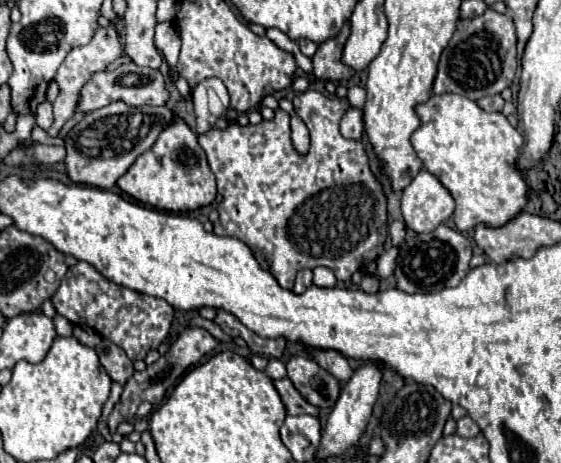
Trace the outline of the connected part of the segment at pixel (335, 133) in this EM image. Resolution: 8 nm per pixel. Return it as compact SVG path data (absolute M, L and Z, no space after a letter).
M307 90L307 92L301 92L293 98L293 108L295 112L299 114L299 118L307 124L309 132L311 132L311 150L307 156L301 156L295 152L295 148L291 146L291 130L289 130L289 114L281 108L275 110L275 118L271 122L261 122L257 126L239 126L235 120L229 120L229 128L227 130L211 130L203 136L199 136L199 144L201 148L205 150L207 154L207 162L209 162L209 168L211 172L215 174L217 178L217 190L223 194L223 202L219 204L217 212L219 212L219 220L213 224L213 234L217 236L237 236L243 244L249 246L249 250L253 252L253 256L257 258L257 262L261 264L263 270L271 272L273 278L279 282L281 288L285 290L291 290L293 288L293 282L295 282L295 274L303 268L317 268L317 266L325 266L329 268L335 278L339 282L349 282L353 272L361 270L365 264L369 264L371 260L375 260L381 252L383 252L383 246L385 246L385 240L387 240L387 198L383 194L383 186L381 182L377 180L377 176L371 172L371 164L369 164L369 156L365 152L365 146L361 140L347 140L341 136L339 132L339 120L343 116L343 112L347 112L349 108L349 100L347 98L327 98L325 94L317 92L317 90Z

